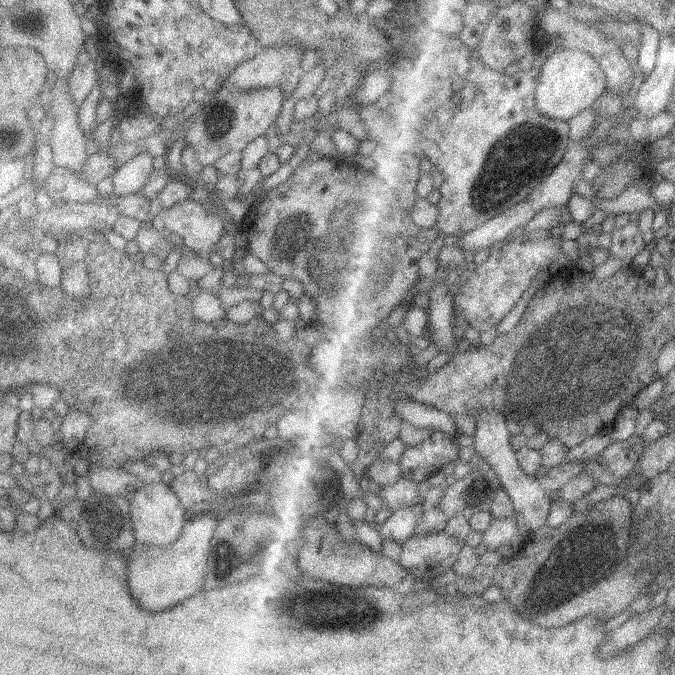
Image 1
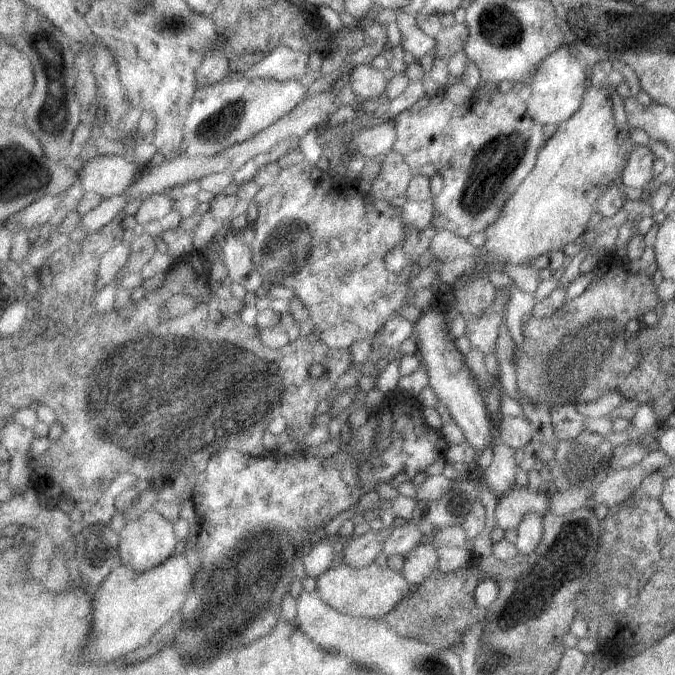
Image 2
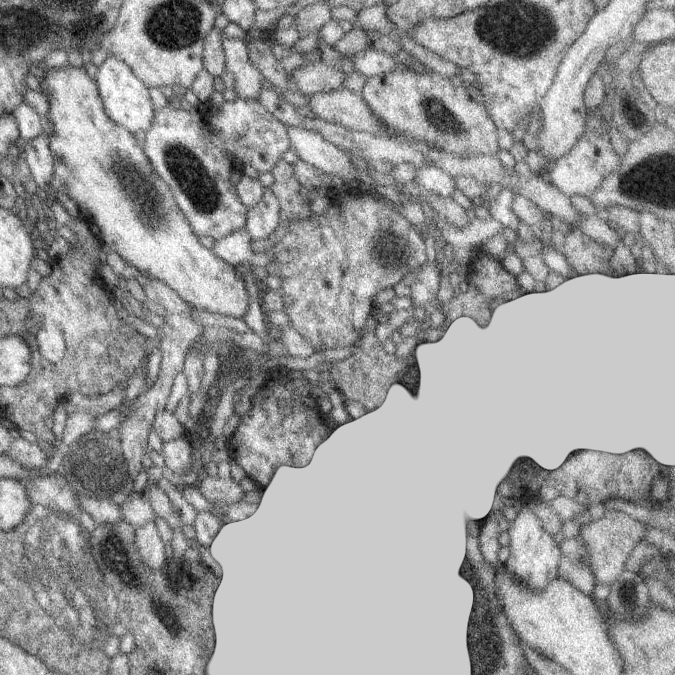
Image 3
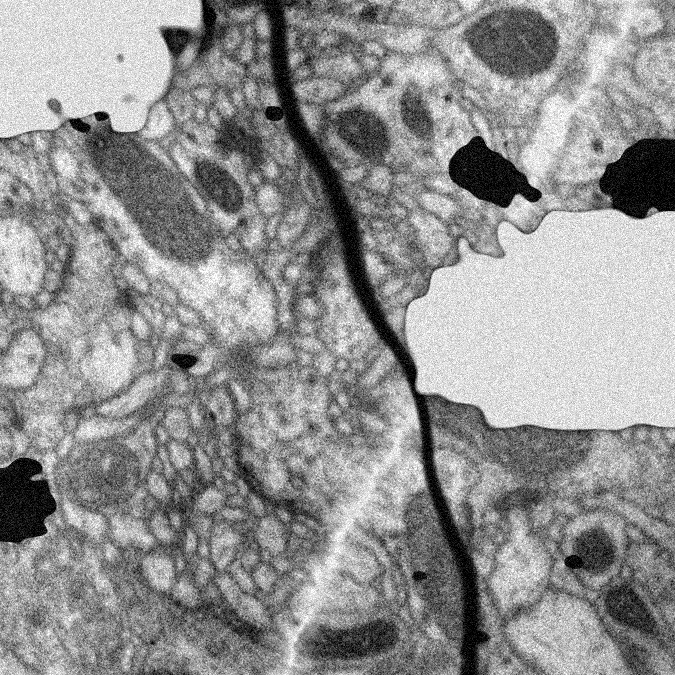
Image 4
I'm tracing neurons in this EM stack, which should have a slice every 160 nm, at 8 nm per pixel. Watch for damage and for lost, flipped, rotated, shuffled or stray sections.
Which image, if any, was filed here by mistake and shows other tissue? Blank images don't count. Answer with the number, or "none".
none

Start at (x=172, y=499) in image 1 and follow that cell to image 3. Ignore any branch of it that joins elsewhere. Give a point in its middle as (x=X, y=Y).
(x=533, y=559)

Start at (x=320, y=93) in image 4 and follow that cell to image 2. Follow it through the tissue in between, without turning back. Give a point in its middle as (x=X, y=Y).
(x=369, y=84)

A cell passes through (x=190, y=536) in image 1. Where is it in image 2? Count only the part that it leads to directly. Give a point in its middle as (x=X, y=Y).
(x=131, y=607)

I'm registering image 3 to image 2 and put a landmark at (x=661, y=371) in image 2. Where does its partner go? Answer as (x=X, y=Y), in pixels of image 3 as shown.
(x=13, y=371)

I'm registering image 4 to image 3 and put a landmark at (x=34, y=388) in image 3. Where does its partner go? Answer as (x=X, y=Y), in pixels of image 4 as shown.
(x=36, y=394)

